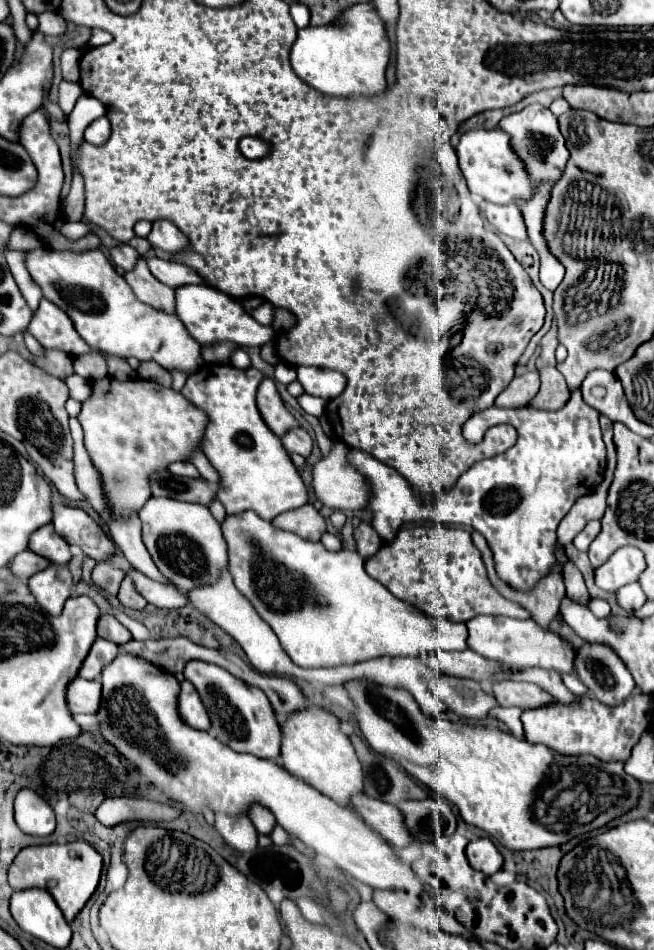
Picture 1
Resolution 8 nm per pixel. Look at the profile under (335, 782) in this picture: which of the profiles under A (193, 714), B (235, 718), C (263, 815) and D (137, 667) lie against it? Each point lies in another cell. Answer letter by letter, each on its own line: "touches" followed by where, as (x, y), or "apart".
A: apart
B: touches (280, 735)
C: apart
D: touches (299, 777)

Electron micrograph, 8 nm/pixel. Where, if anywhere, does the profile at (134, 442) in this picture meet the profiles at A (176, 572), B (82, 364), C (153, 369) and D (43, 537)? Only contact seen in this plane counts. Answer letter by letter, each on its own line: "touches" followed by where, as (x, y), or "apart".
A: touches (142, 504)
B: touches (98, 379)
C: touches (152, 381)
D: apart

